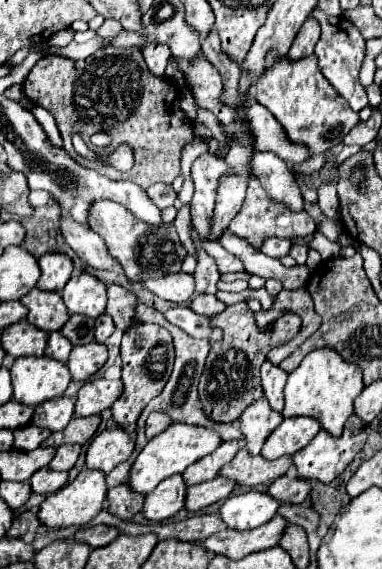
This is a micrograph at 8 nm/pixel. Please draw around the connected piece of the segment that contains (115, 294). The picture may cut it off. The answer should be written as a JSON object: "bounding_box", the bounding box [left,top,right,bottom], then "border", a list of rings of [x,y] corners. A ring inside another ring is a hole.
{"bounding_box":[107,282,135,330],"border":[[[109,282],[107,284],[107,314],[115,320],[115,326],[119,330],[125,330],[129,328],[133,322],[135,322],[135,294],[131,294],[129,290],[125,290],[123,286],[119,284],[113,284]]]}

